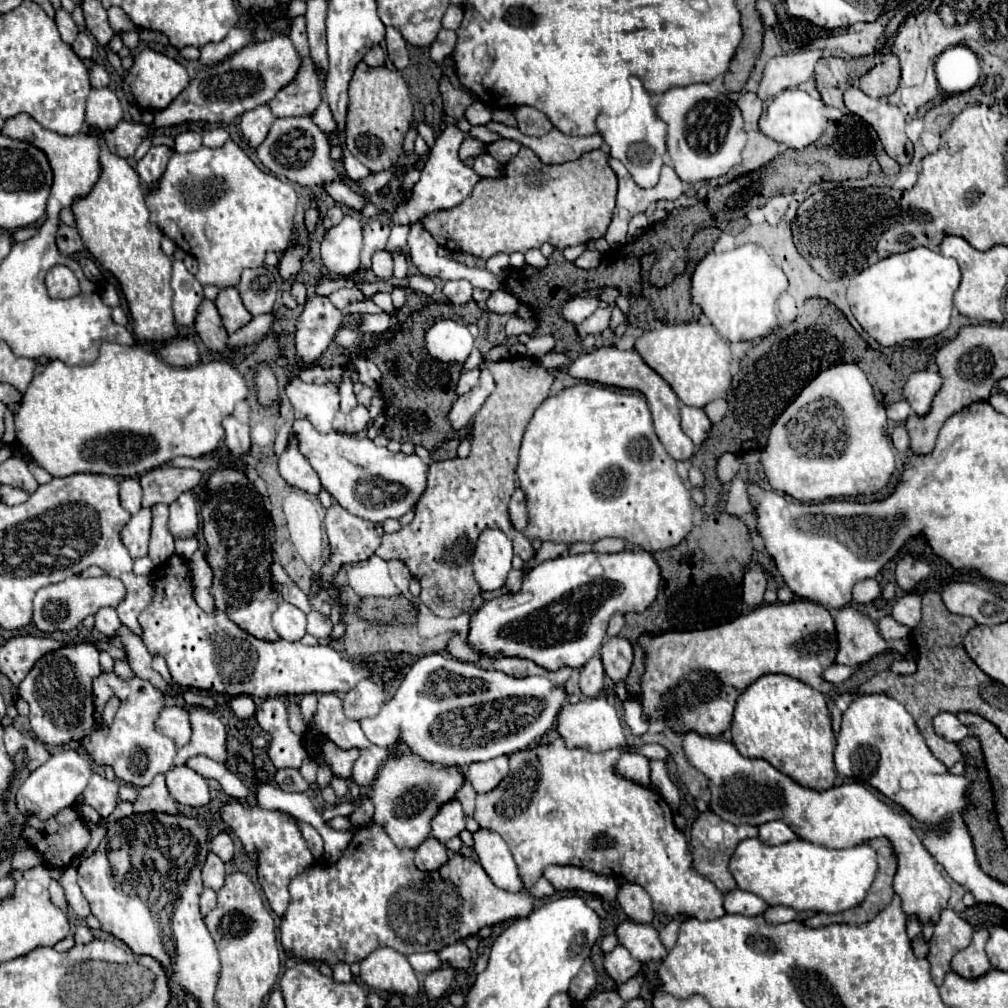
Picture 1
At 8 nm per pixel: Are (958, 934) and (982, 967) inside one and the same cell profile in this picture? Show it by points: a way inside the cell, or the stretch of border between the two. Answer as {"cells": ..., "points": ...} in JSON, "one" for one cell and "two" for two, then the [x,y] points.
{"cells":"two","points":[[951,970],[950,964],[953,955],[955,955],[957,951],[962,951],[963,949],[965,949],[965,947],[968,947],[971,944],[975,929]]}

